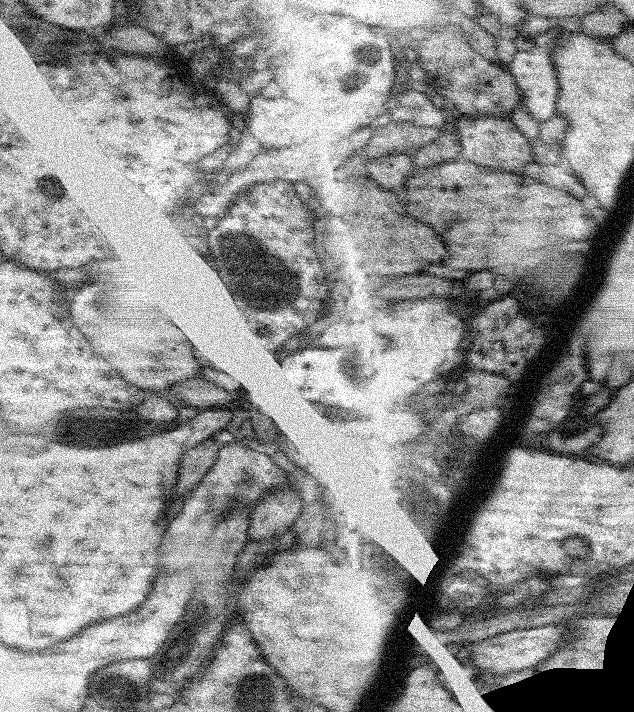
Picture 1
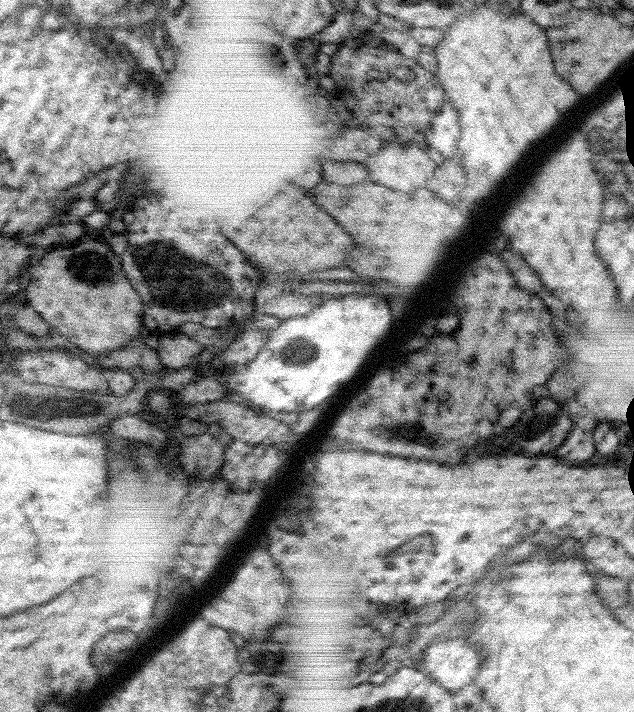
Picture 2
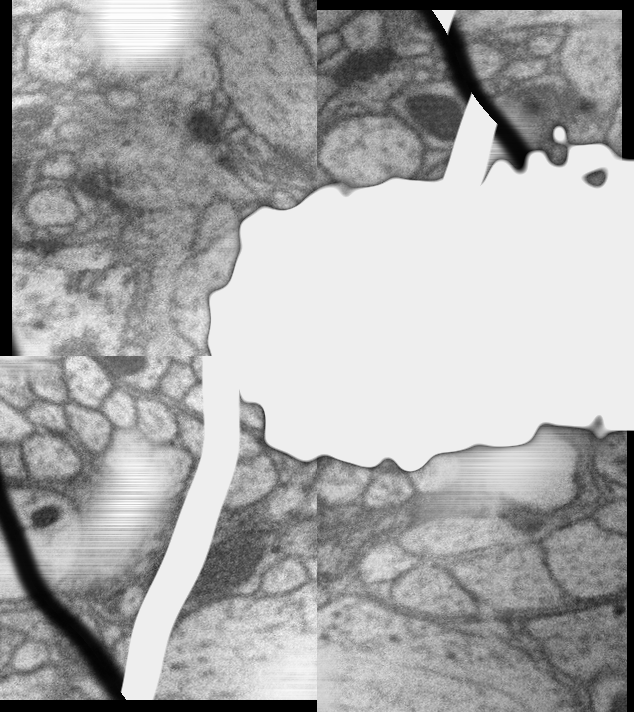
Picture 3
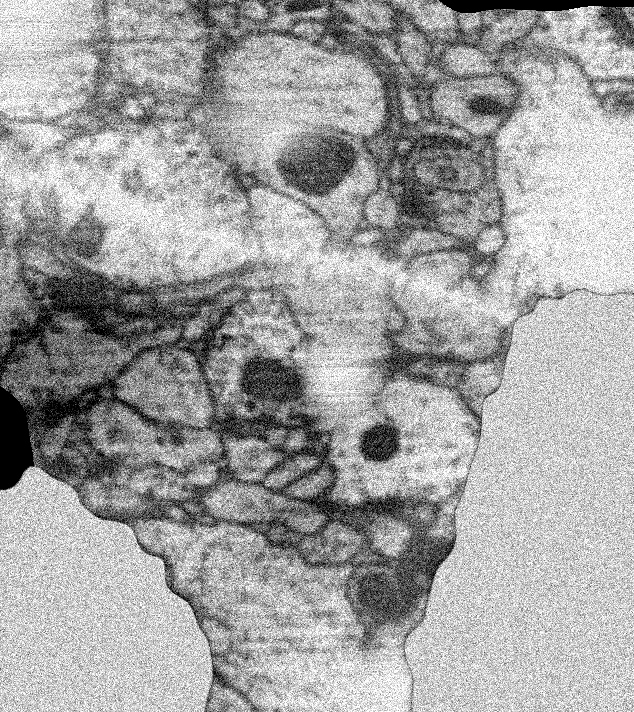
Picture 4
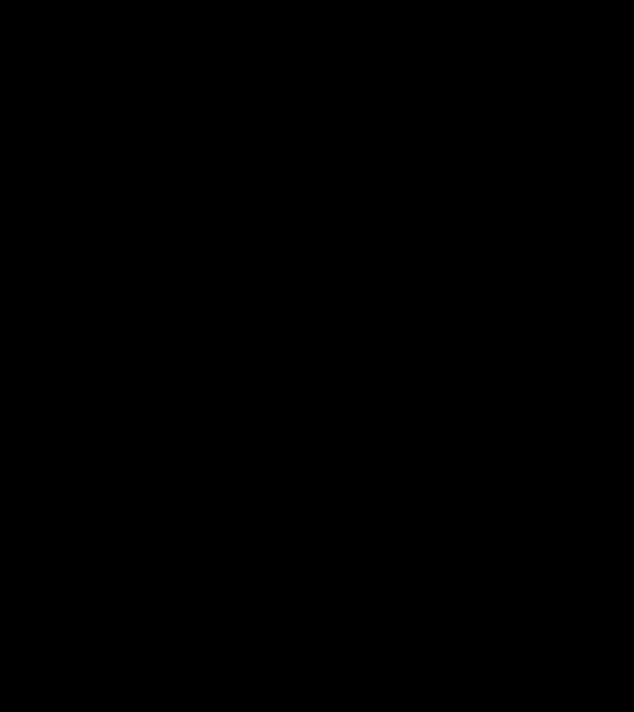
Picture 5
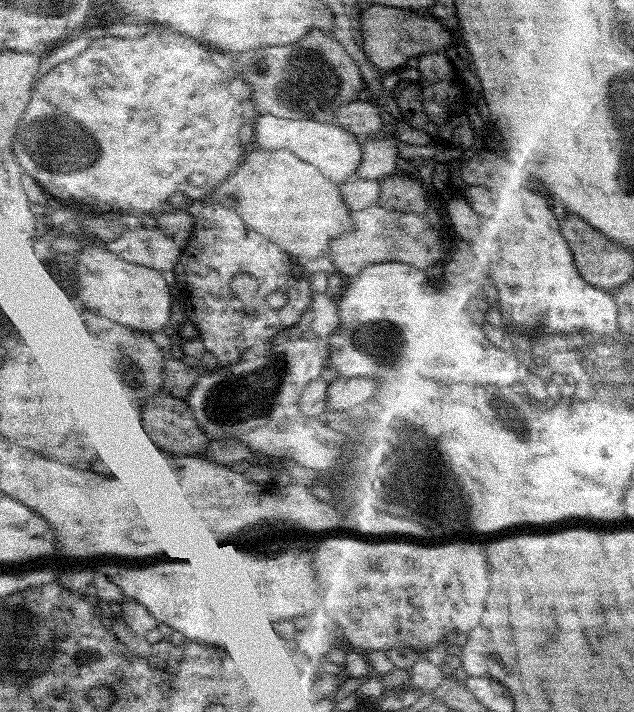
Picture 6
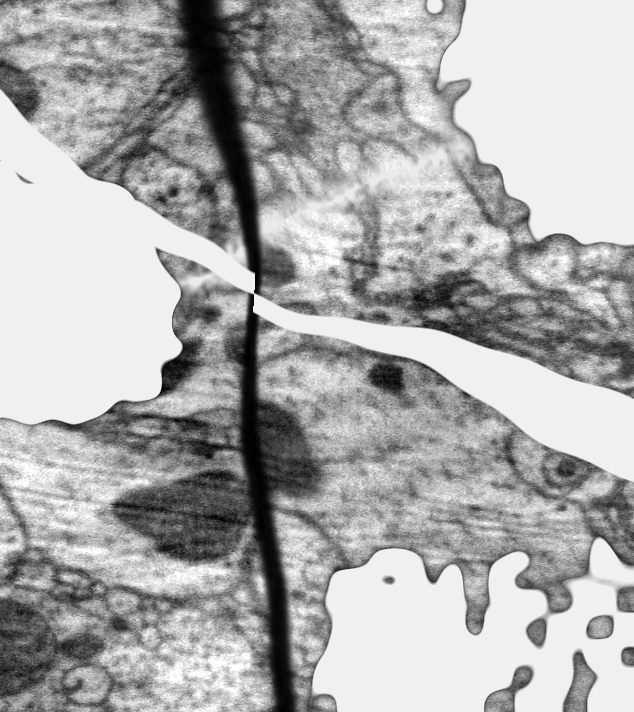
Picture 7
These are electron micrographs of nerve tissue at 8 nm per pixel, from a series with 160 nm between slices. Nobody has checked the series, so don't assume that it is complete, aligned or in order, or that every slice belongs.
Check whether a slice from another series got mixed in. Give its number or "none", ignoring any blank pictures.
3

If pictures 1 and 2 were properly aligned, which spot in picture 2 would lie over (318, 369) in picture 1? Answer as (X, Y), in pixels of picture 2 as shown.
(249, 373)

